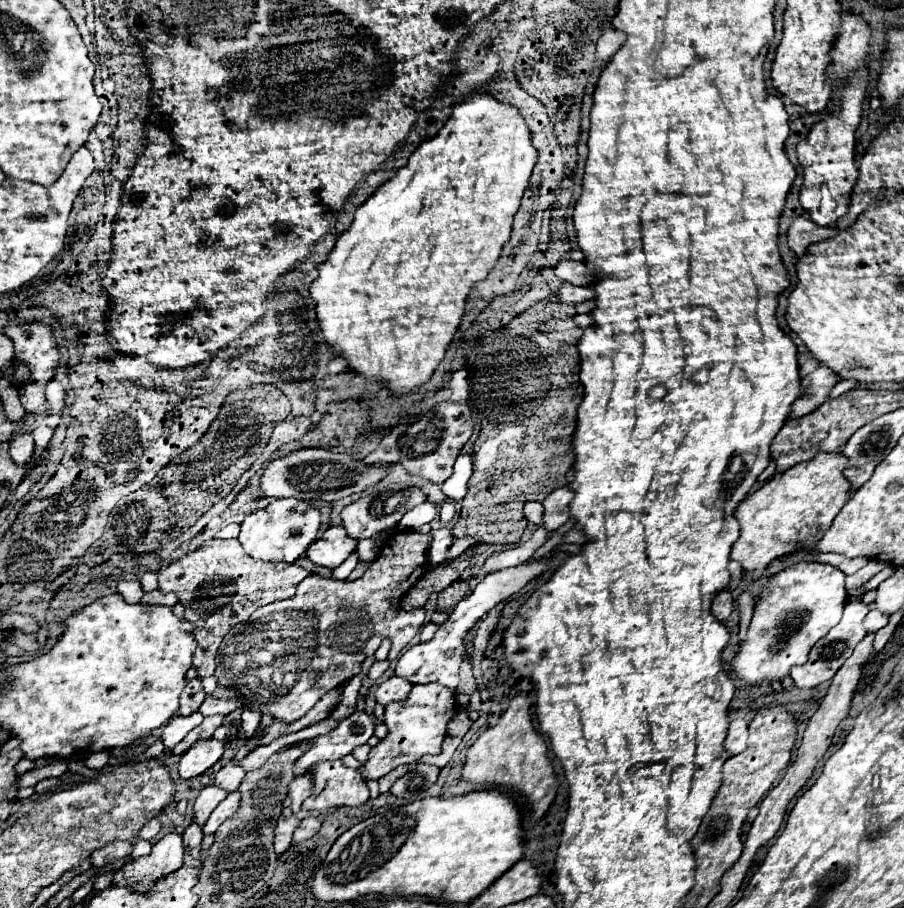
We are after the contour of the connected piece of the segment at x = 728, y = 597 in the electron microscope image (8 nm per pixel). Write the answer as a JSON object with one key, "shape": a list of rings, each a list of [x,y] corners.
{"shape":[[[728,590],[720,592],[714,598],[714,602],[712,602],[712,614],[714,614],[714,618],[720,620],[720,622],[724,622],[730,616],[732,610],[734,610],[734,598],[732,598],[732,594]]]}

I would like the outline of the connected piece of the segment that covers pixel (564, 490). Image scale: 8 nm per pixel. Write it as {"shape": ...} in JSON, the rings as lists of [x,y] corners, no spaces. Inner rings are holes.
{"shape":[[[568,486],[556,488],[550,496],[546,496],[544,504],[544,526],[550,530],[558,530],[570,518],[570,502],[574,500],[574,492]]]}

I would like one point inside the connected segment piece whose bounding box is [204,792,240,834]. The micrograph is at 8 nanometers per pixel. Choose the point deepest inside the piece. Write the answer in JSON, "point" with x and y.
{"point":[226,808]}

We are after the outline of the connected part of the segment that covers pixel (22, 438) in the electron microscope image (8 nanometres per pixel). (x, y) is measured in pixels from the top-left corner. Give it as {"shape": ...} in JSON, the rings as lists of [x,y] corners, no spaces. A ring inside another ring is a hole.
{"shape":[[[20,434],[18,440],[10,442],[10,456],[18,464],[26,464],[26,460],[32,456],[32,452],[34,452],[32,434]]]}

